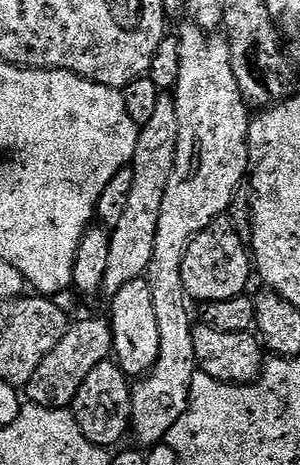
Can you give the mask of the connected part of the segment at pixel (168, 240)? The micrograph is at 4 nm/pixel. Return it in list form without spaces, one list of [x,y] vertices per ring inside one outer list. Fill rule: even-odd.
[[[188,24],[177,31],[181,44],[181,76],[173,91],[177,108],[177,160],[173,176],[169,176],[169,188],[165,200],[161,200],[161,220],[157,224],[157,240],[153,240],[153,260],[149,260],[146,280],[149,292],[153,292],[153,308],[157,315],[157,333],[161,336],[161,348],[155,366],[131,387],[131,425],[130,433],[140,442],[138,445],[155,446],[167,438],[169,428],[181,420],[189,404],[189,392],[193,376],[197,372],[195,353],[193,352],[193,332],[196,323],[191,322],[192,303],[187,297],[185,280],[181,278],[183,257],[201,232],[211,229],[214,222],[220,221],[223,214],[232,209],[236,201],[235,193],[239,185],[244,185],[249,174],[251,157],[247,151],[247,133],[251,127],[252,115],[247,101],[237,88],[237,76],[233,76],[231,63],[231,44],[223,36],[212,36],[200,26]]]

